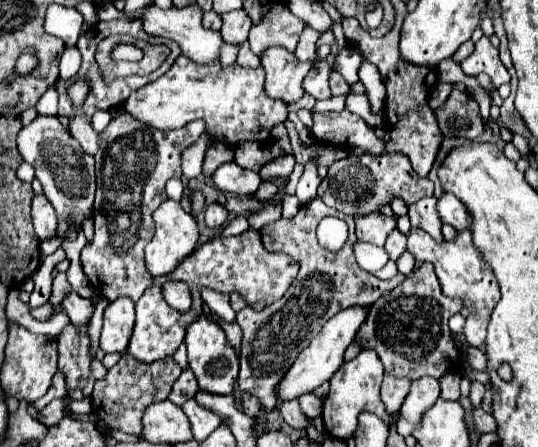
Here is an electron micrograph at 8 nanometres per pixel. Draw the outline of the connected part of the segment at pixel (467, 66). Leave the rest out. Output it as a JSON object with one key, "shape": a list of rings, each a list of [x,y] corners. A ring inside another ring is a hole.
{"shape":[[[485,36],[475,44],[475,52],[461,62],[461,68],[463,68],[465,76],[477,76],[477,74],[485,72],[491,78],[495,88],[509,82],[509,72],[501,64],[497,48],[493,48],[489,38],[485,38]]]}

